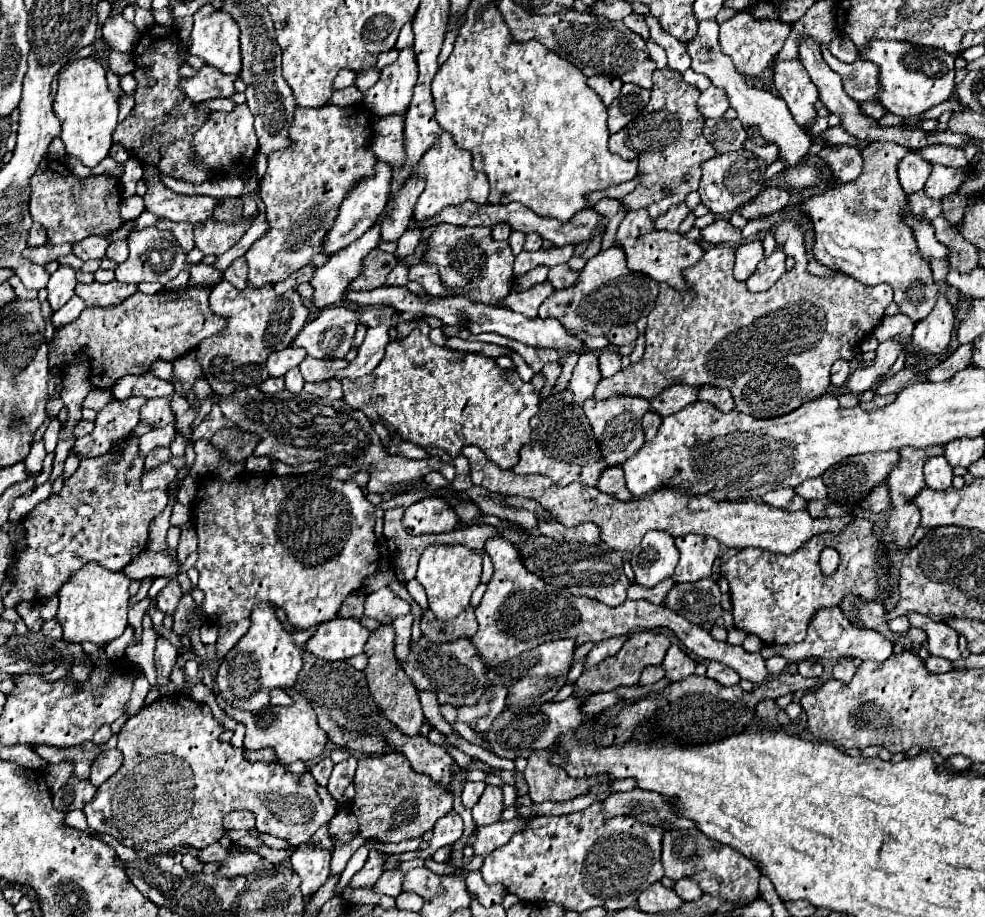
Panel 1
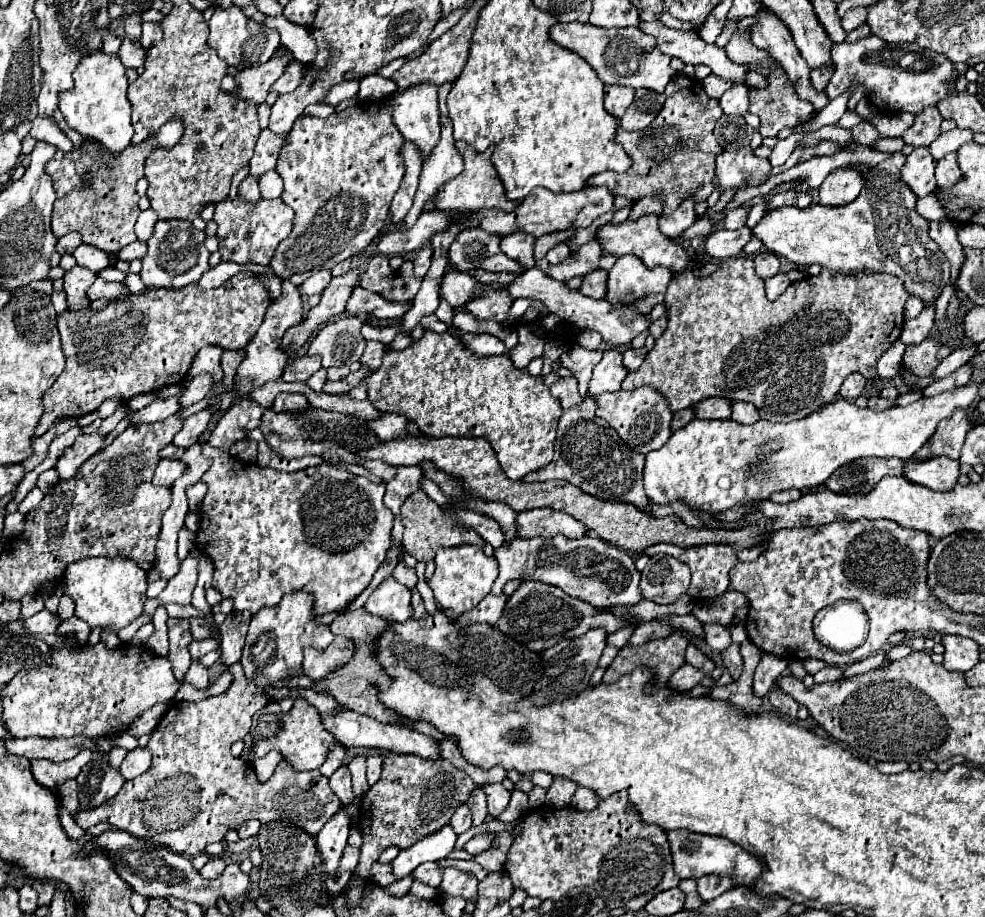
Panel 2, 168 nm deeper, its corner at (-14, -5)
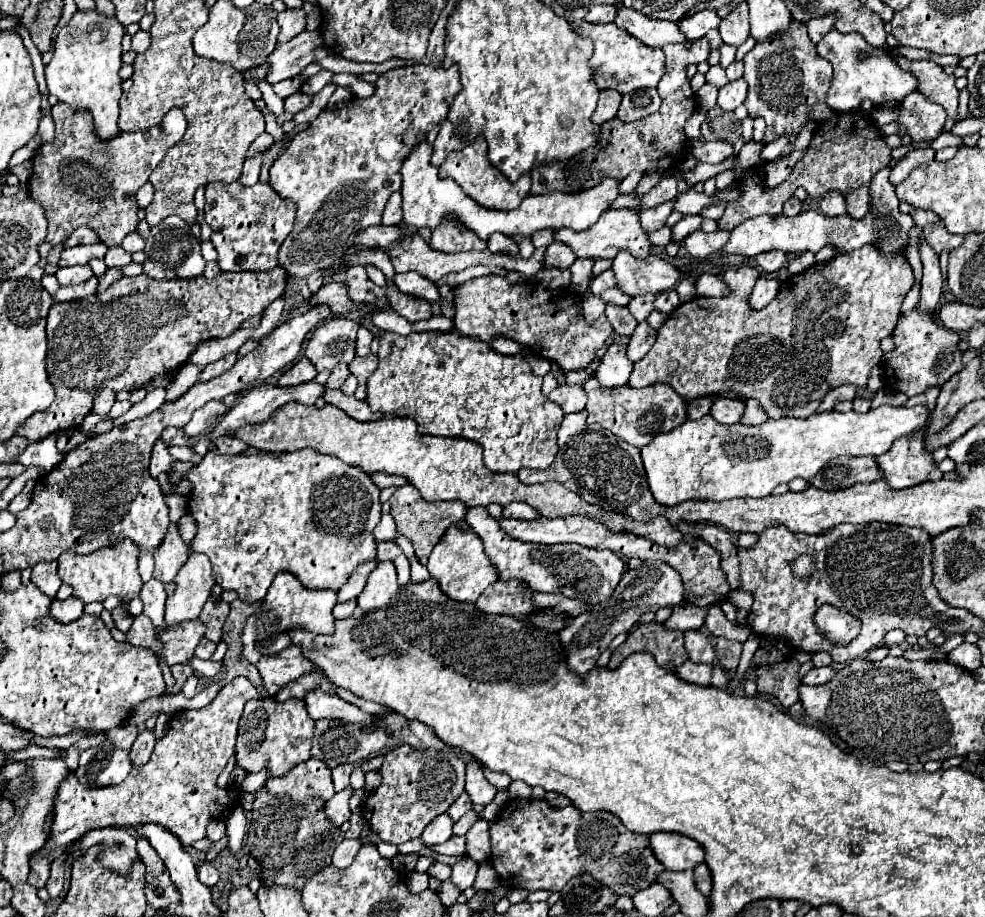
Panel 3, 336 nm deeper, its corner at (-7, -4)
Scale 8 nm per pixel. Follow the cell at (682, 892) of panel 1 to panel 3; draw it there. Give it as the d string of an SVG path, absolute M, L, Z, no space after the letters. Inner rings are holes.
M699 864L697 868L695 868L695 884L697 884L697 888L699 888L699 892L703 894L703 896L711 896L711 888L713 888L713 880L711 880L711 870L709 870L709 866L707 864Z

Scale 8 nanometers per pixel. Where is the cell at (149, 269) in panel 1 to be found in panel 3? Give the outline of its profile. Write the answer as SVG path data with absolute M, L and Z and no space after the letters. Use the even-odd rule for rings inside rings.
M167 216L159 226L151 228L145 246L147 260L143 262L143 274L155 280L171 280L171 278L195 278L205 270L205 260L201 256L201 242L193 236L187 222L179 216Z

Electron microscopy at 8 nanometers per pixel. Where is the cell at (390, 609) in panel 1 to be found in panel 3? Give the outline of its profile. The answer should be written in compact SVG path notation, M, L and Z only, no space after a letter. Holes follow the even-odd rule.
M379 562L377 568L369 574L365 590L357 596L359 608L363 612L379 610L397 594L397 572L391 562Z

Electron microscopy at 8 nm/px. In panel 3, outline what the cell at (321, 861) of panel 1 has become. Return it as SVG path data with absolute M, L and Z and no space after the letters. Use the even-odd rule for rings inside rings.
M347 786L345 790L337 792L327 804L325 804L325 814L327 814L327 820L331 820L331 824L335 824L337 828L349 820L351 816L351 810L349 810L349 798L353 794L353 788Z

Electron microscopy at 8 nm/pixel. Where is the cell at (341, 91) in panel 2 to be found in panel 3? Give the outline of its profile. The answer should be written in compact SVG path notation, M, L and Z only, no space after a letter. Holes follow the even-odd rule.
M295 92L285 100L285 112L297 114L301 110L305 110L307 106L311 106L313 102L313 94L305 94L305 92Z

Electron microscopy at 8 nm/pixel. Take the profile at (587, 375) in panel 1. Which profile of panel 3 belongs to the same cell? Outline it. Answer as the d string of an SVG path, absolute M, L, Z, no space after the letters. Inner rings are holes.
M611 344L605 356L599 360L595 378L603 388L619 388L627 384L631 370L633 370L633 362L629 362L625 354L625 344Z

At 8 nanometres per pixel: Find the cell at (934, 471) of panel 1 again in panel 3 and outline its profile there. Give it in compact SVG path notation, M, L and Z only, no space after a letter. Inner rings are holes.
M921 436L899 438L887 454L877 458L877 462L883 470L883 480L895 490L921 484L933 470L937 470L937 464Z

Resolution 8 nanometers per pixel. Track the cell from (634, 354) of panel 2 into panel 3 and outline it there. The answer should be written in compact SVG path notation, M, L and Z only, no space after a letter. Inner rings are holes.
M641 322L641 324L635 328L633 336L629 338L627 358L629 358L631 362L639 362L639 360L649 352L649 348L651 348L653 342L655 342L655 338L657 338L657 332L655 332L647 322Z

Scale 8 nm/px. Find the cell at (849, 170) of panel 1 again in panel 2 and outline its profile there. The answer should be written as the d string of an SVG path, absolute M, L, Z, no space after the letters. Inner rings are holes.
M840 167L832 171L820 187L820 205L842 207L852 203L864 185L862 175L852 167Z

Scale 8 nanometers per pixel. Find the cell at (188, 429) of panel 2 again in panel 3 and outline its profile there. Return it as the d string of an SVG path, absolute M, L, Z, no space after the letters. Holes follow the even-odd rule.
M219 400L207 402L203 408L199 408L199 410L193 414L193 418L187 422L187 426L183 428L183 432L187 434L187 438L199 436L199 434L207 432L225 412L227 412L227 408L225 408Z

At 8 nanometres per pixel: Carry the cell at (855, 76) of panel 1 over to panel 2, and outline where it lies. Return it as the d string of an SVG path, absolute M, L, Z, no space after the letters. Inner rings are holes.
M852 8L841 18L841 25L846 33L850 33L859 25L866 22L866 8Z

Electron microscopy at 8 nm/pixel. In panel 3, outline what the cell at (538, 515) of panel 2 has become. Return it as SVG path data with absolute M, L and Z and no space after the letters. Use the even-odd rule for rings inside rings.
M511 502L509 506L503 508L503 516L505 518L517 518L517 520L531 520L531 518L539 518L539 510L523 504L523 502Z

